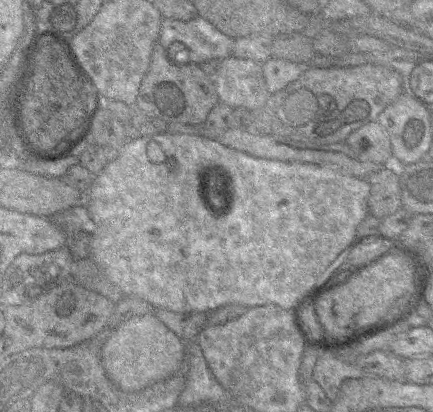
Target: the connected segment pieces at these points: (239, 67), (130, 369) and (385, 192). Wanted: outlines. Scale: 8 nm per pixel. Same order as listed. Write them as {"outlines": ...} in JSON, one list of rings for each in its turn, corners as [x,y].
{"outlines":[[[[230,56],[221,61],[214,78],[219,101],[231,108],[256,111],[270,97],[263,74],[263,65],[250,59]]],[[[153,313],[135,316],[118,326],[101,347],[101,363],[108,378],[124,392],[141,391],[177,373],[187,343]]],[[[383,167],[366,179],[370,184],[369,214],[383,219],[402,208],[398,171]]]]}

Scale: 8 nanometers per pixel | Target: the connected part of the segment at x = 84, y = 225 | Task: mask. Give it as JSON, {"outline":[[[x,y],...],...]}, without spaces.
{"outline":[[[78,204],[69,209],[54,214],[51,217],[44,217],[44,218],[49,218],[50,220],[52,220],[52,222],[65,234],[66,237],[65,247],[71,253],[73,259],[84,260],[90,256],[90,244],[92,234],[95,231],[95,224],[91,219],[85,205]]]}

